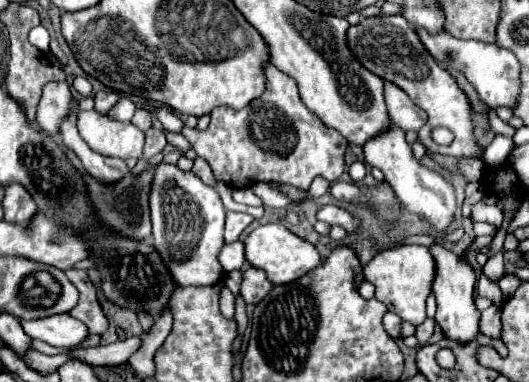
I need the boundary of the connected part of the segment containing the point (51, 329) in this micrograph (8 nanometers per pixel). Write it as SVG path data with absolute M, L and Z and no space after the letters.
M67 313L31 321L21 319L21 325L29 337L41 339L55 347L75 347L89 335L87 327Z

